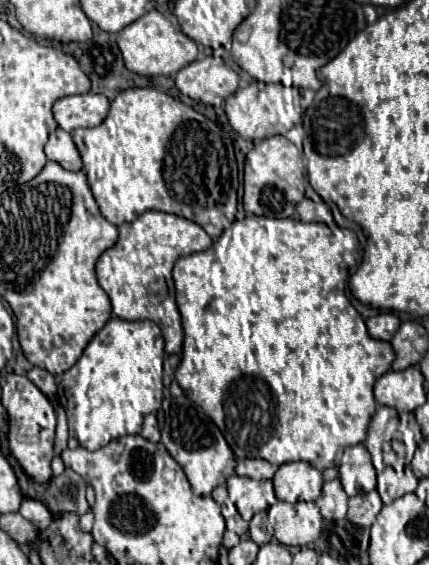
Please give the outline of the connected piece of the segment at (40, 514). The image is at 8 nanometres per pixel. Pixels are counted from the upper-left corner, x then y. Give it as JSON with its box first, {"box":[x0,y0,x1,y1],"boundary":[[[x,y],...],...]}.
{"box":[19,498,51,530],"boundary":[[[23,498],[19,514],[23,510],[23,518],[27,518],[37,530],[47,530],[47,526],[51,524],[51,512],[47,510],[45,504],[41,504],[39,500],[31,500],[31,498]]]}

